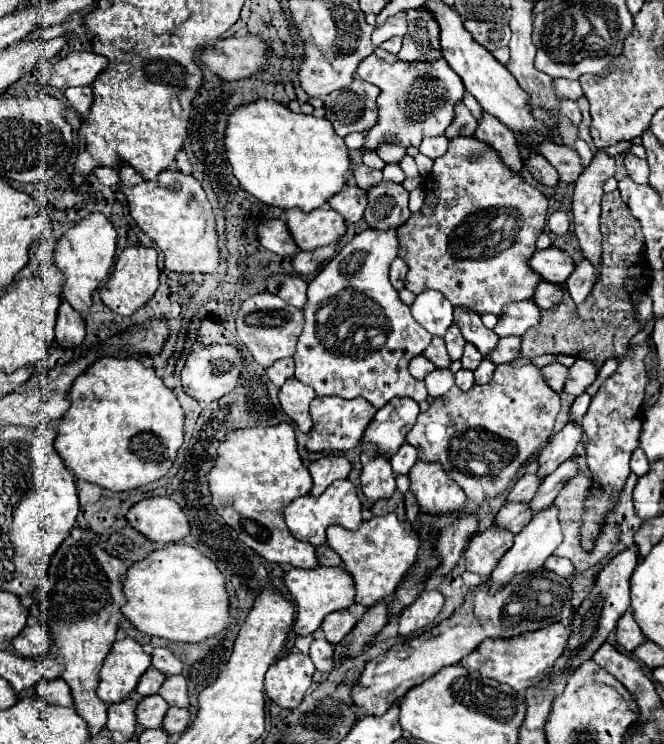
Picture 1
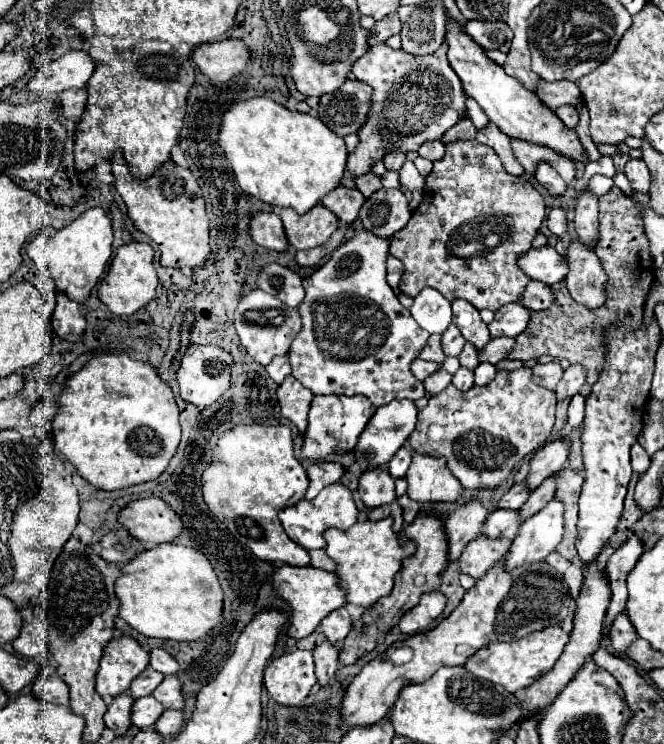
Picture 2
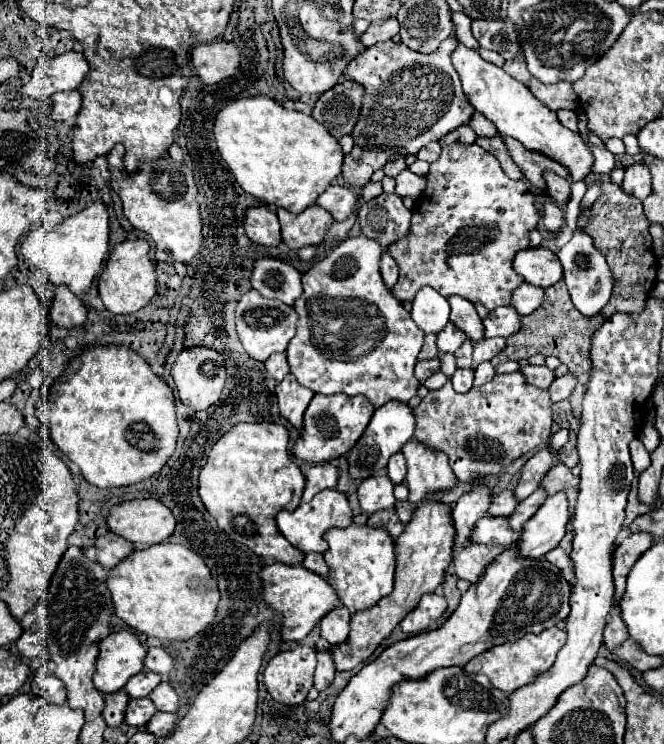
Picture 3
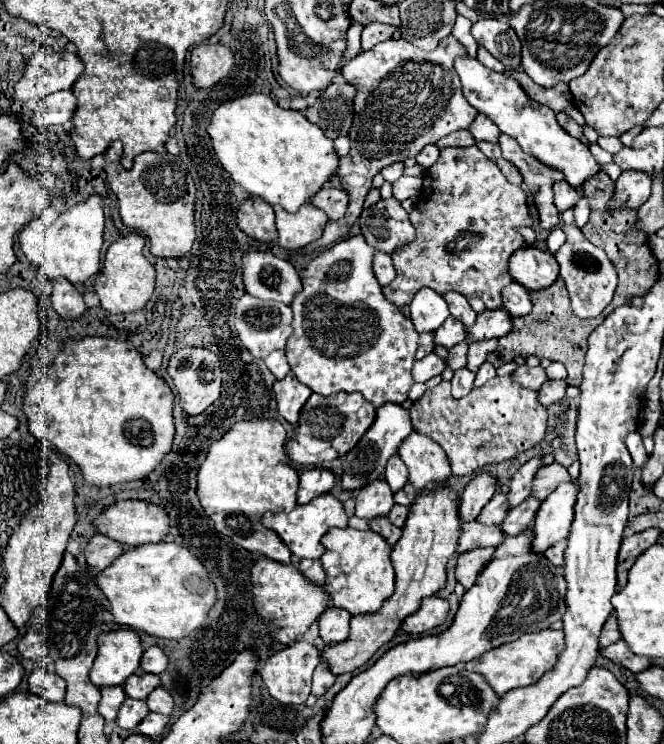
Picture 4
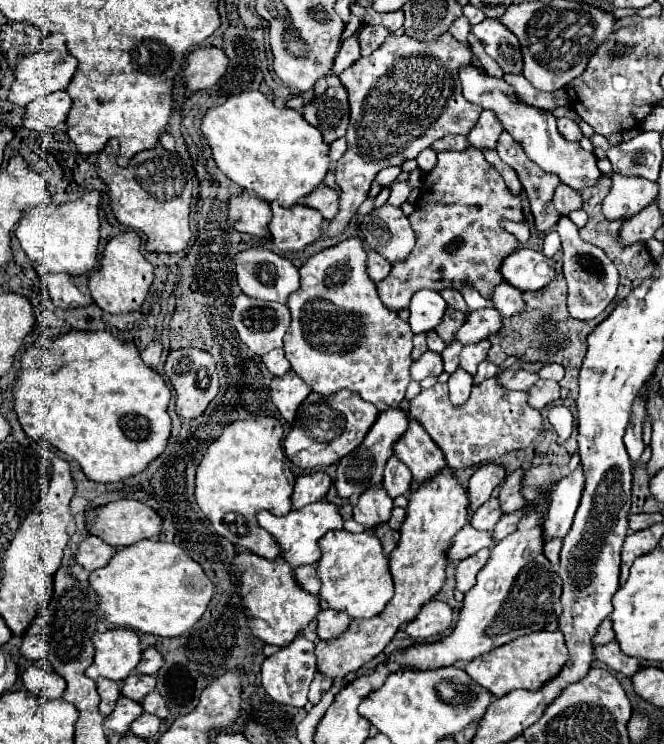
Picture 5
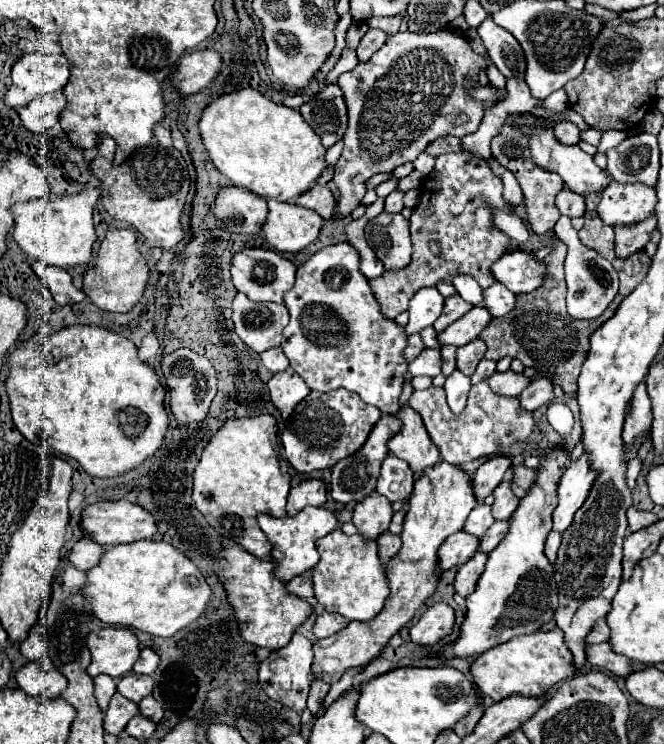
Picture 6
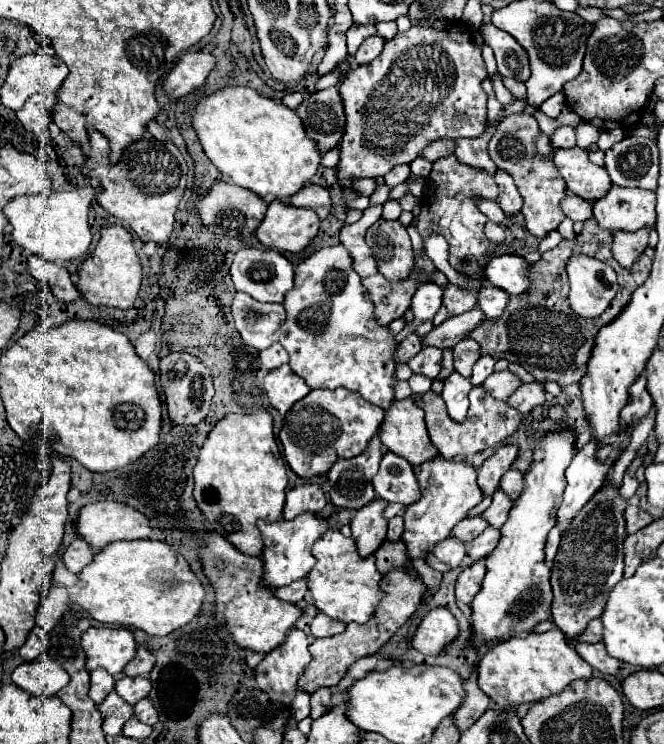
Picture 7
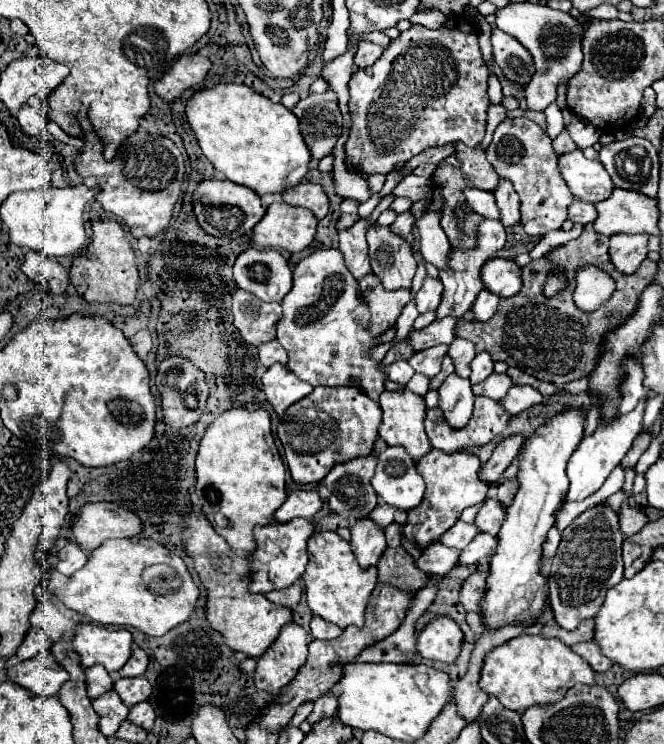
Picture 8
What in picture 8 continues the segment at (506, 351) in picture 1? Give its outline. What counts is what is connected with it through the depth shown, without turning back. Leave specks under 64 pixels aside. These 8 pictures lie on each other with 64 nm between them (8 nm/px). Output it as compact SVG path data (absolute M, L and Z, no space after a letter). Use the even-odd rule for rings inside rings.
M454 338L448 348L448 356L454 362L454 368L456 368L454 372L462 378L468 378L470 376L470 362L476 356L474 344L468 340L462 340L462 338Z

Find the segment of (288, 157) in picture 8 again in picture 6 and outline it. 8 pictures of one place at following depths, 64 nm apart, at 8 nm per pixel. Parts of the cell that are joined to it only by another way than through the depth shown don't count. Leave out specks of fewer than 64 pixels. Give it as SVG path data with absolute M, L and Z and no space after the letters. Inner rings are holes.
M242 88L242 90L234 90L230 94L218 96L214 102L210 102L204 108L198 128L200 128L202 142L208 150L214 166L228 180L232 180L234 186L246 188L262 198L276 198L280 202L296 200L302 192L306 192L310 188L310 184L314 184L318 180L318 176L326 168L326 162L324 162L326 148L320 144L318 134L314 134L310 130L310 126L304 122L304 118L296 110L292 110L284 104L274 104L272 100L264 98L254 88Z

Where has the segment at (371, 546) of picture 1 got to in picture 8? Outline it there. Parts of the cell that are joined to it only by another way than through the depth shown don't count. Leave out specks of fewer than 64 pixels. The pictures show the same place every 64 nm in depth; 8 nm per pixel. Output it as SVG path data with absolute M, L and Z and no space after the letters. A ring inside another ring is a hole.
M316 532L310 536L308 566L306 566L306 572L302 574L302 580L304 580L306 602L312 614L322 616L332 624L338 624L340 628L346 628L350 624L362 626L366 602L376 586L376 578L378 578L376 568L370 568L364 572L356 556L352 554L350 544L342 540L336 532Z

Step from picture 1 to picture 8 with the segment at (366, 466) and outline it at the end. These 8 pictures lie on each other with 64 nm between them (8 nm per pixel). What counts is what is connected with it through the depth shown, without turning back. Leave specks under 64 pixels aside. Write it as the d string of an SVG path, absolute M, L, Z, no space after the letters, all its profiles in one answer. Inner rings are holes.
M356 520L356 524L350 528L352 530L352 552L356 554L358 562L362 568L372 568L376 566L376 560L386 550L386 538L382 528L378 528L372 520Z

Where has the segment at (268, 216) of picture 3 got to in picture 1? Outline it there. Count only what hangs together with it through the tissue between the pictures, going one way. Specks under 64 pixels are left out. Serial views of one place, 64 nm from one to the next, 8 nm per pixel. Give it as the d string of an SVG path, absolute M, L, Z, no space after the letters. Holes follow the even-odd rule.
M264 218L258 224L258 242L280 256L294 256L296 254L296 244L292 242L292 236L284 224L282 218Z

